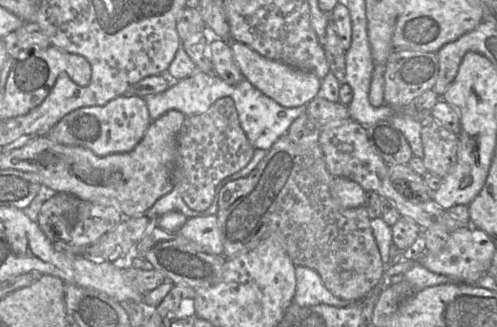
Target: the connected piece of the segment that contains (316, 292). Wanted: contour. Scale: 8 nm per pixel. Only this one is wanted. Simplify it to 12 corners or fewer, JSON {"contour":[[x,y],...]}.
{"contour":[[296,266],[293,303],[347,307],[360,301],[334,296],[319,273]]}

